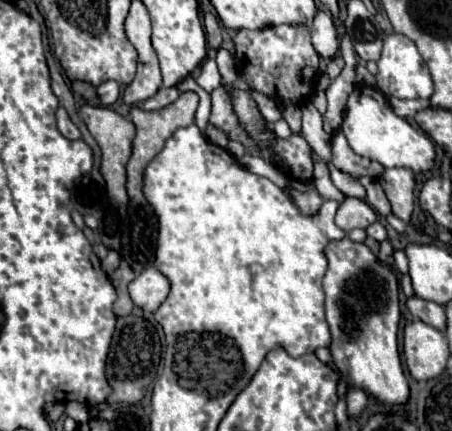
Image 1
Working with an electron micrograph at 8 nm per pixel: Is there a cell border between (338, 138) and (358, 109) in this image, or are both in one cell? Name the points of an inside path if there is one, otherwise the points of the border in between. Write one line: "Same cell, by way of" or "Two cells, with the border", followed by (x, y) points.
Two cells, with the border (340, 130), (343, 131), (351, 149), (357, 155), (378, 161), (386, 168)

